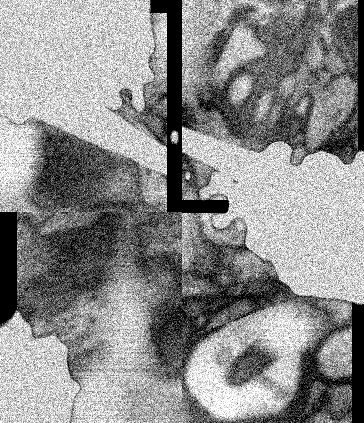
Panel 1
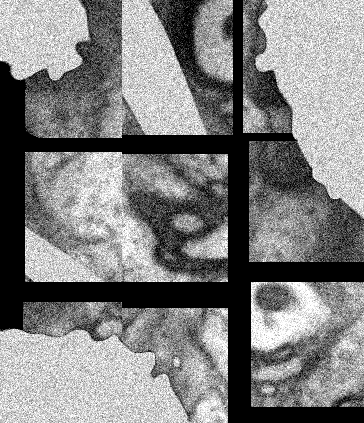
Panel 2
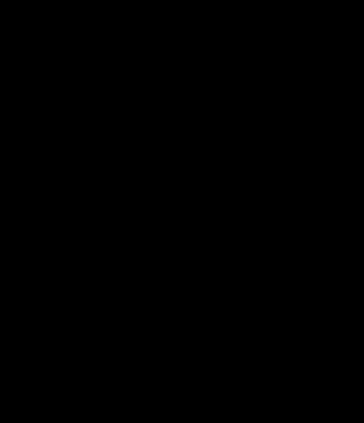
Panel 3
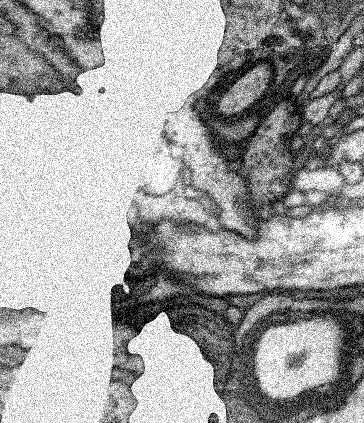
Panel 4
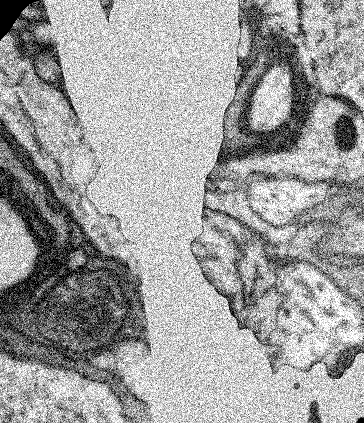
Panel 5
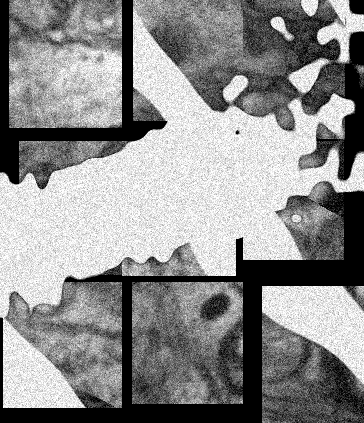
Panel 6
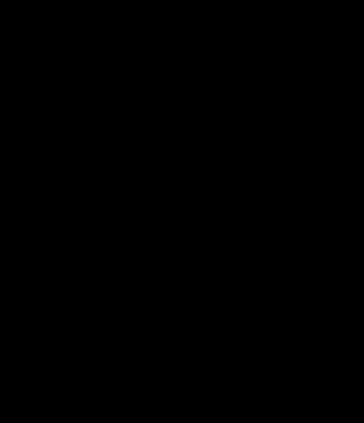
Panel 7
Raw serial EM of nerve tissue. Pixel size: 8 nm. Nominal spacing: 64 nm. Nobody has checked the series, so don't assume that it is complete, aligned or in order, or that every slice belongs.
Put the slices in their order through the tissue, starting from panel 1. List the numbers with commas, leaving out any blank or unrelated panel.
1, 2, 4, 5, 6

